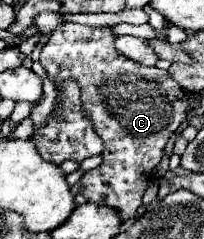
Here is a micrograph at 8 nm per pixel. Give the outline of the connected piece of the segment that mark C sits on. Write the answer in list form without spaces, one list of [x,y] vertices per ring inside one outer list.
[[[72,22],[62,24],[42,46],[40,64],[48,68],[54,88],[70,78],[78,82],[82,110],[104,142],[102,164],[84,172],[80,178],[80,194],[92,204],[114,208],[122,222],[134,218],[148,186],[144,178],[158,166],[168,136],[178,130],[188,114],[184,92],[166,70],[146,68],[120,56],[114,48],[110,28],[92,28]]]

